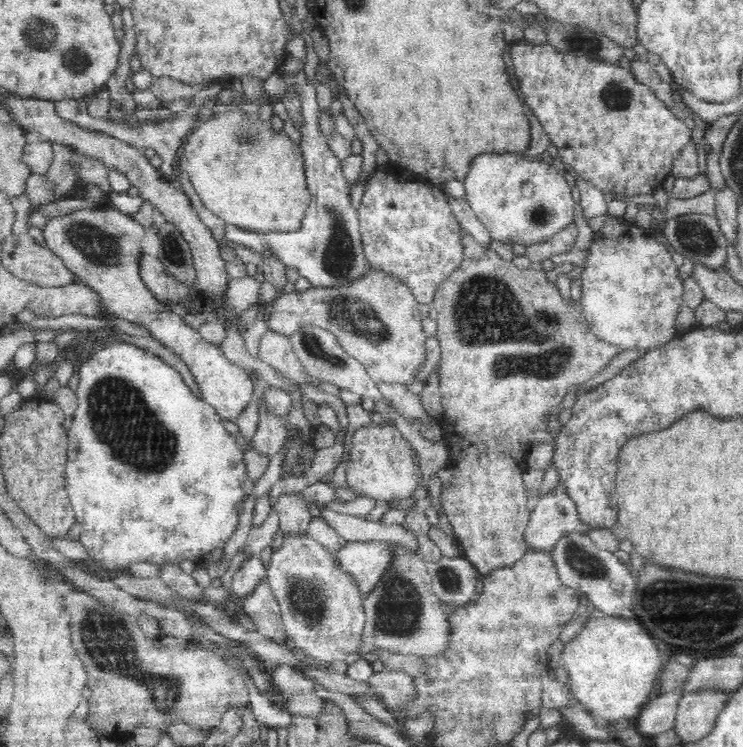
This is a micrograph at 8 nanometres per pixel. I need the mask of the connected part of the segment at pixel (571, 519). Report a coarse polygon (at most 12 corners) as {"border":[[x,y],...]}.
{"border":[[558,484],[531,512],[525,541],[552,552],[576,531],[574,501]]}

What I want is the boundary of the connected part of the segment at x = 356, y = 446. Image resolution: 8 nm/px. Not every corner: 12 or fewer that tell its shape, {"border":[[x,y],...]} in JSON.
{"border":[[400,430],[353,434],[345,473],[361,497],[410,498],[416,467]]}

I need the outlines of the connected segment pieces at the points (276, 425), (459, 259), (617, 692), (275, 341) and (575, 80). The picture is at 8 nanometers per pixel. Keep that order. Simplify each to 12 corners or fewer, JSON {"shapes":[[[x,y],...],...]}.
{"shapes":[[[259,412],[251,448],[269,460],[284,440],[282,418]],[[388,161],[356,212],[367,265],[430,307],[464,262],[443,189]],[[632,614],[591,615],[561,659],[595,722],[630,721],[663,668]],[[268,330],[258,357],[284,379],[304,386],[310,374],[290,340]],[[512,44],[518,98],[601,191],[651,194],[690,129],[622,66]]]}

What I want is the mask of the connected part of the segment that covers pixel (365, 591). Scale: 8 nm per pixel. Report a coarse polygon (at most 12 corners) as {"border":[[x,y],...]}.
{"border":[[350,542],[335,556],[363,599],[389,564],[388,544]]}

